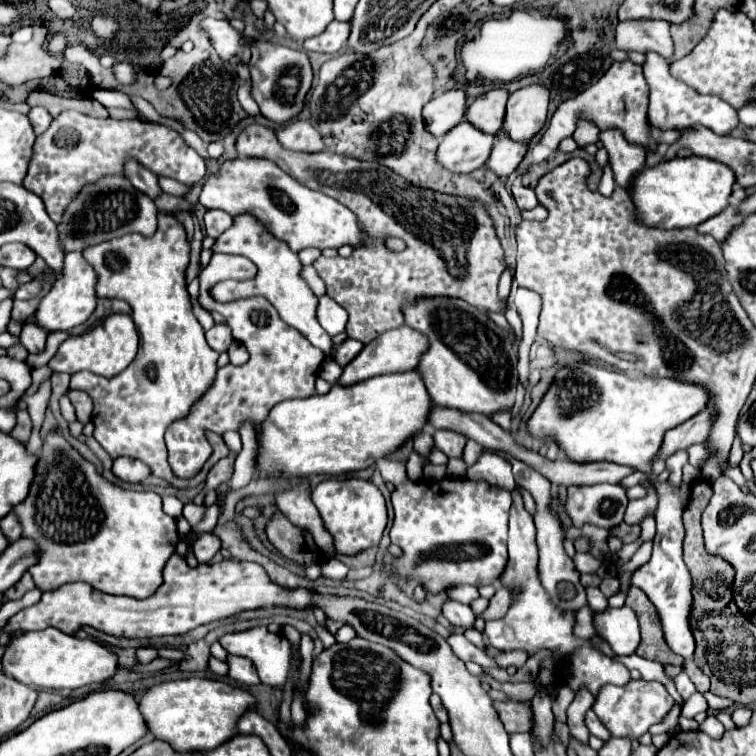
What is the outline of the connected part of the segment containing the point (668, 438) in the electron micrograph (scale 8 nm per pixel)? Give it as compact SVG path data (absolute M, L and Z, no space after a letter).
M708 408L708 410L702 410L700 414L692 416L690 420L682 422L680 426L668 430L664 440L662 440L662 446L660 446L658 454L652 458L652 462L666 460L678 450L686 450L692 444L704 442L706 436L708 436L710 424L712 424L712 410Z

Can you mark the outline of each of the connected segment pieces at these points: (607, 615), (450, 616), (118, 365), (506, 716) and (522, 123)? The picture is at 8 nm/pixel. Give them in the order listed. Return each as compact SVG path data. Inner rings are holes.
M628 606L594 612L594 630L616 654L634 654L640 644L638 618Z
M448 600L442 608L442 614L444 618L456 626L456 628L462 628L462 630L474 630L474 612L470 606L464 606L460 602L454 602L454 600Z
M112 314L112 316L104 318L102 324L90 328L88 332L84 332L80 336L66 338L60 344L56 356L48 362L48 368L52 368L54 372L88 370L88 372L112 378L112 376L120 374L134 360L136 350L138 350L138 332L136 332L132 316L128 316L128 314Z
M494 700L494 708L508 734L530 730L532 710L530 706L524 706L524 702L496 702Z
M526 86L510 94L500 132L516 142L528 142L546 122L548 90L544 86Z

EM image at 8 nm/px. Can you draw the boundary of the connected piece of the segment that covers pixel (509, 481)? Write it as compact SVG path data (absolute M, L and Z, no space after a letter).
M484 450L484 454L480 454L476 464L468 468L466 478L486 480L504 490L514 490L514 476L512 476L510 462L492 450Z

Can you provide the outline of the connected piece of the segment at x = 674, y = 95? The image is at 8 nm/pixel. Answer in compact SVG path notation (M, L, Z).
M646 52L646 62L642 68L644 68L646 84L650 86L648 118L654 126L660 126L662 130L672 130L672 128L684 128L690 124L702 124L720 136L730 134L738 126L738 114L732 106L728 106L728 102L724 102L716 96L696 94L696 90L692 90L684 82L672 78L668 72L668 62L664 58L660 58L660 54Z

